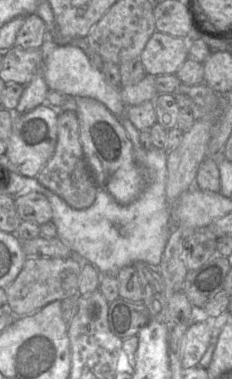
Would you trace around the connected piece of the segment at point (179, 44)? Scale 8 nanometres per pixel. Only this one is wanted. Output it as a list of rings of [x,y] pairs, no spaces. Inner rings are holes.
[[[155,31],[146,43],[140,60],[150,76],[175,74],[188,58],[189,41]]]

